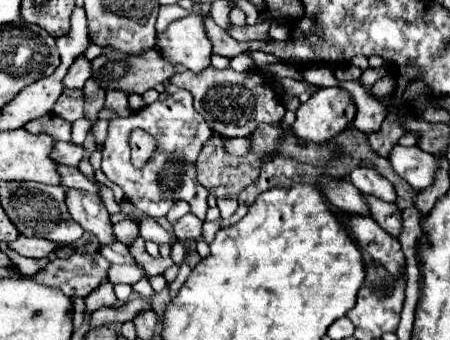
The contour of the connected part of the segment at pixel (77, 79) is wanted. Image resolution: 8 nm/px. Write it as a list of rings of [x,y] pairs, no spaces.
[[[82,54],[76,58],[76,62],[70,66],[68,74],[64,76],[64,86],[66,88],[82,88],[84,82],[92,74],[92,62]]]

